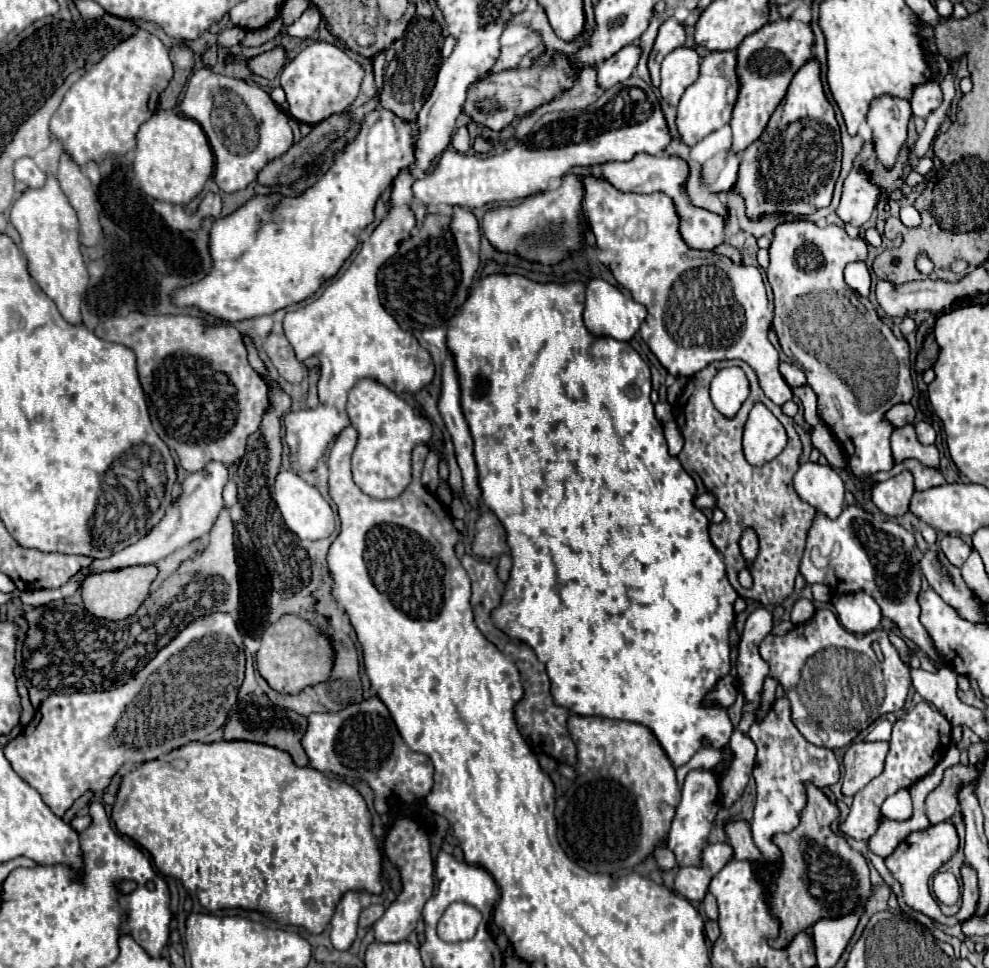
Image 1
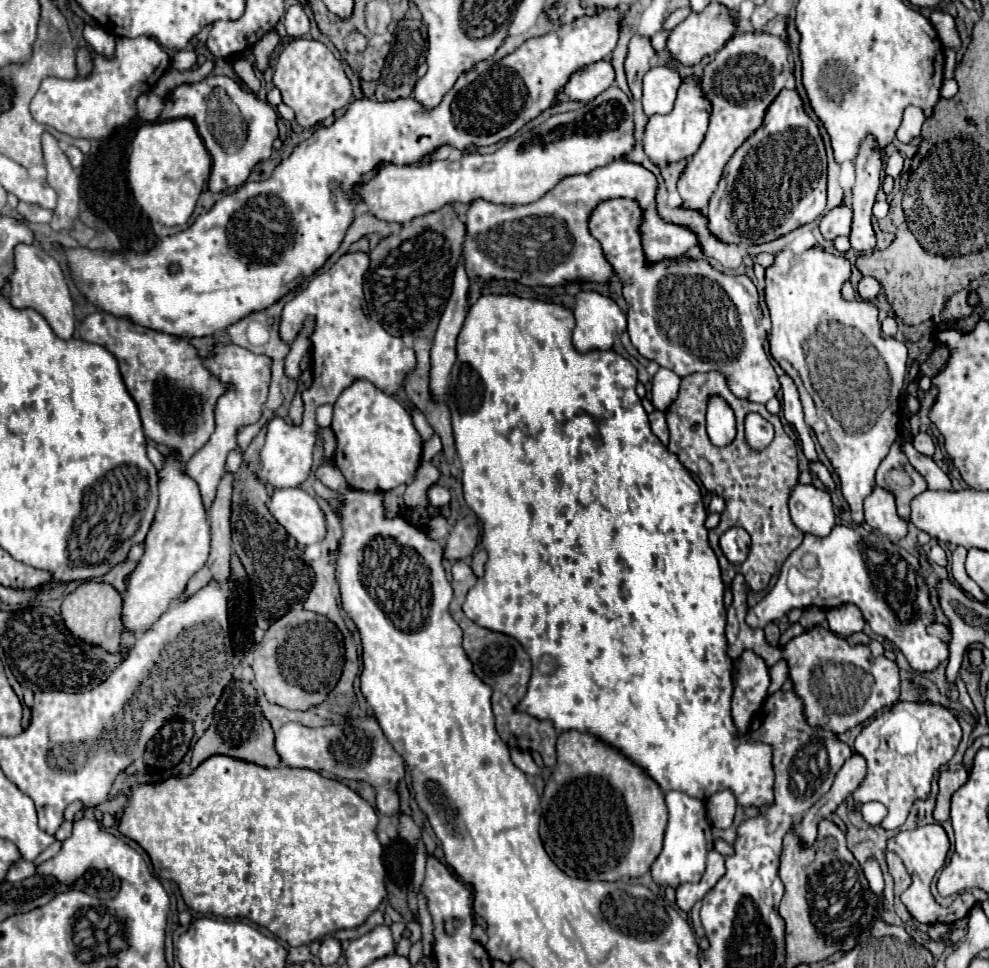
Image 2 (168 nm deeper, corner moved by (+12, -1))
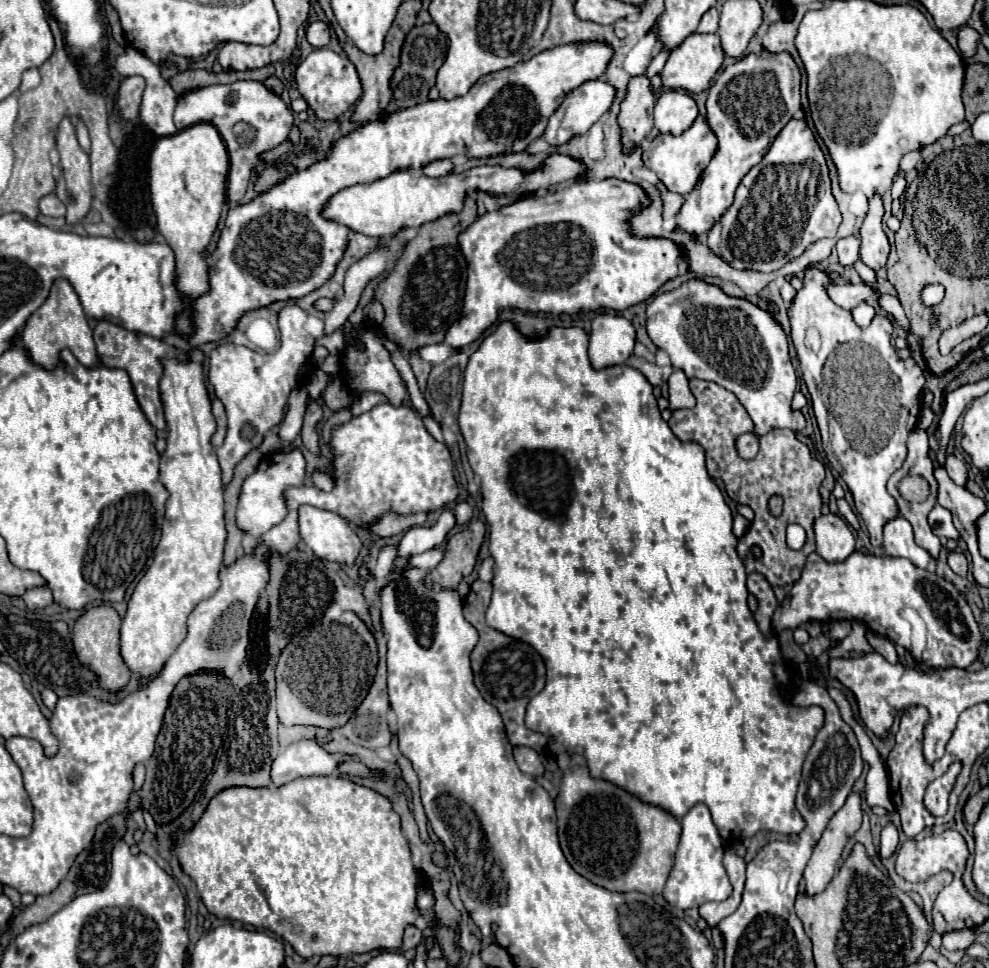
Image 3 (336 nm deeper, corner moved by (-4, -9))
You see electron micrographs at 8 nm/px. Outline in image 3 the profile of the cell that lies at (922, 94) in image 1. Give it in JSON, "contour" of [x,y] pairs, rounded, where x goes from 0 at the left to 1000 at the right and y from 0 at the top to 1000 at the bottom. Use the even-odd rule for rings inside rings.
{"contour":[[[920,157],[920,159],[916,159],[916,161],[910,165],[910,178],[918,180],[920,176],[924,176],[924,171],[928,169],[928,165],[930,165],[930,157]]]}

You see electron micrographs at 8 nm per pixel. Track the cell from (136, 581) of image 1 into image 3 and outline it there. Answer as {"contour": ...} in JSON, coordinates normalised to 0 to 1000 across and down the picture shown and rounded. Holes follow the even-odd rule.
{"contour":[[[95,626],[87,630],[73,649],[73,665],[79,682],[97,696],[99,709],[109,713],[111,717],[121,715],[131,702],[131,692],[121,678],[121,643],[123,640],[115,628]]]}

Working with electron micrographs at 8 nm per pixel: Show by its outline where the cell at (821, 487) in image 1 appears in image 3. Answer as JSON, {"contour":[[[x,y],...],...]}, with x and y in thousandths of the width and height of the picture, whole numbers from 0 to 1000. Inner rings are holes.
{"contour":[[[843,531],[829,533],[829,537],[823,541],[823,552],[827,564],[825,570],[835,581],[853,581],[863,570],[866,560],[859,543]]]}

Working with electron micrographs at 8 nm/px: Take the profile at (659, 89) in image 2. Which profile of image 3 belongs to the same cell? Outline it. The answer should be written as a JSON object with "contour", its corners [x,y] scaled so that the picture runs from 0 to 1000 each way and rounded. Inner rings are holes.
{"contour":[[[673,93],[663,103],[661,126],[663,132],[671,138],[679,138],[679,140],[692,138],[702,128],[704,120],[706,120],[706,112],[696,95]]]}

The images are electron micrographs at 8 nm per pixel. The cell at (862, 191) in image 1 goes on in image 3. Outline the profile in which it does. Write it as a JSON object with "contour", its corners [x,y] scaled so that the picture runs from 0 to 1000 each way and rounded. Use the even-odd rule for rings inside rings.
{"contour":[[[857,244],[857,246],[847,248],[845,256],[847,256],[849,275],[861,275],[868,269],[868,254],[870,254],[870,250],[863,244]]]}

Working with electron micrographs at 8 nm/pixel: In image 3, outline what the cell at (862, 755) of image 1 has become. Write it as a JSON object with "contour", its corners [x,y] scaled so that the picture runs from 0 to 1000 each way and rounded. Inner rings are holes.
{"contour":[[[859,820],[855,831],[841,843],[841,847],[837,849],[835,853],[835,860],[831,862],[831,866],[827,868],[827,872],[823,874],[823,880],[821,880],[821,886],[817,888],[815,893],[815,899],[813,899],[813,921],[817,926],[823,926],[823,924],[829,924],[837,911],[841,909],[845,897],[847,897],[847,888],[851,884],[851,878],[855,874],[855,870],[861,866],[861,862],[870,855],[872,851],[872,835],[870,835],[870,822],[868,820]]]}

